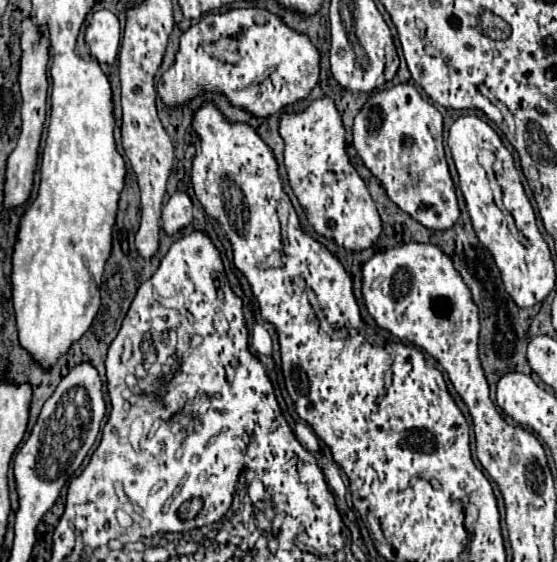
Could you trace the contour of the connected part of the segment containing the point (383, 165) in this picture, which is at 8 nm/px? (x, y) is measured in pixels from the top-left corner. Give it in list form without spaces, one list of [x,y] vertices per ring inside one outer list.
[[[397,83],[381,91],[373,91],[355,117],[353,145],[365,167],[383,183],[389,199],[397,203],[401,211],[409,213],[415,221],[435,231],[445,231],[453,227],[453,223],[459,219],[459,205],[455,195],[455,183],[445,161],[443,115],[435,109],[433,103],[425,101],[413,85]]]

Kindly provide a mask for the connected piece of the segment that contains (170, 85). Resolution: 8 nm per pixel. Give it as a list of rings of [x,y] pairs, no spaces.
[[[249,7],[249,9],[231,9],[219,15],[207,13],[199,23],[185,29],[183,35],[179,37],[179,49],[175,61],[161,75],[157,83],[157,91],[165,105],[177,105],[189,101],[201,89],[211,89],[211,91],[217,89],[225,93],[233,105],[239,105],[257,117],[267,117],[271,113],[277,113],[285,105],[305,99],[311,93],[311,89],[319,81],[319,59],[321,59],[319,51],[311,43],[309,35],[297,33],[295,29],[285,25],[279,15],[267,9]]]

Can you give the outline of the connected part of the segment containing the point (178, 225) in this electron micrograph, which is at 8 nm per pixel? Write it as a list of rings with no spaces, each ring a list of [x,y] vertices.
[[[177,191],[169,197],[169,201],[163,205],[163,229],[165,233],[173,235],[179,229],[187,227],[193,221],[193,203],[191,197],[185,191]]]

